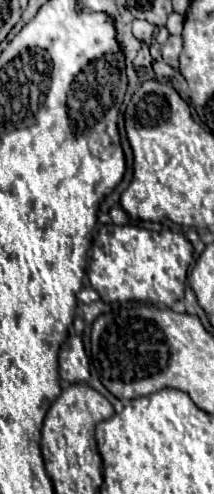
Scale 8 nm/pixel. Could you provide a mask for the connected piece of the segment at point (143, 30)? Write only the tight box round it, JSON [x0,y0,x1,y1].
[132,20,156,44]

